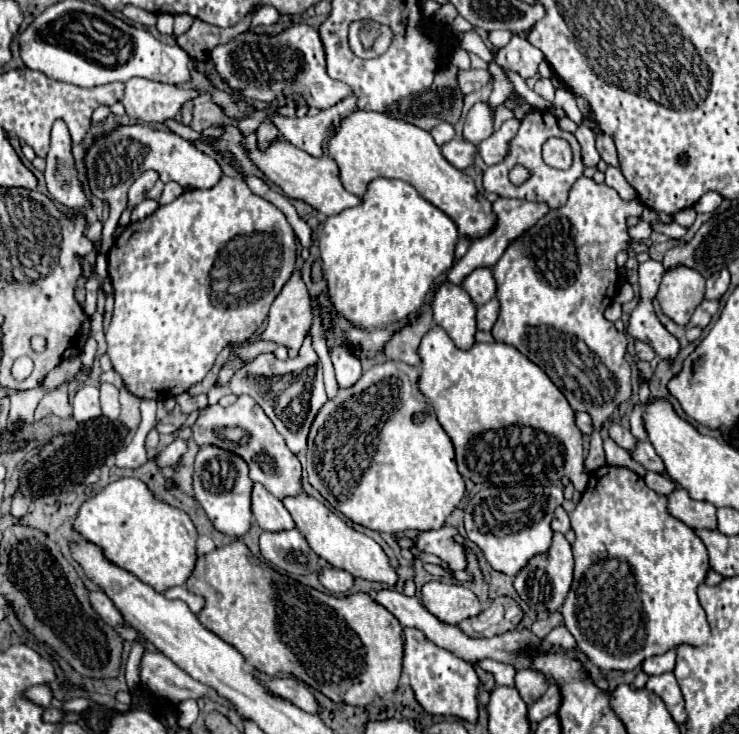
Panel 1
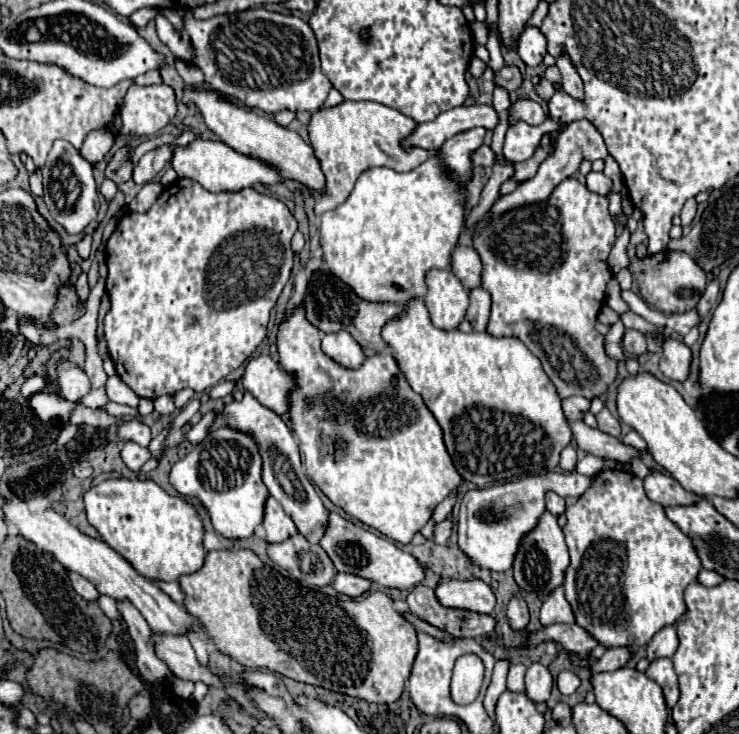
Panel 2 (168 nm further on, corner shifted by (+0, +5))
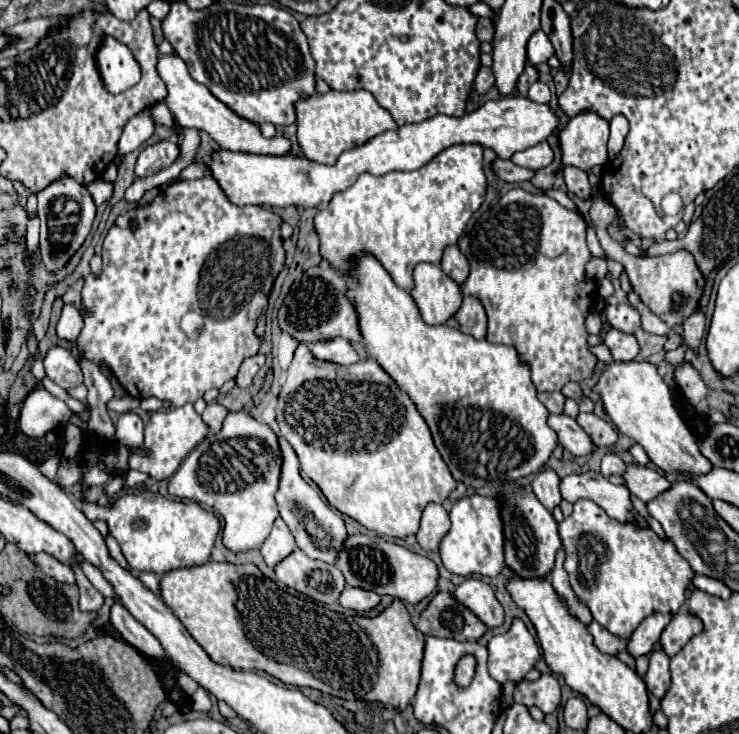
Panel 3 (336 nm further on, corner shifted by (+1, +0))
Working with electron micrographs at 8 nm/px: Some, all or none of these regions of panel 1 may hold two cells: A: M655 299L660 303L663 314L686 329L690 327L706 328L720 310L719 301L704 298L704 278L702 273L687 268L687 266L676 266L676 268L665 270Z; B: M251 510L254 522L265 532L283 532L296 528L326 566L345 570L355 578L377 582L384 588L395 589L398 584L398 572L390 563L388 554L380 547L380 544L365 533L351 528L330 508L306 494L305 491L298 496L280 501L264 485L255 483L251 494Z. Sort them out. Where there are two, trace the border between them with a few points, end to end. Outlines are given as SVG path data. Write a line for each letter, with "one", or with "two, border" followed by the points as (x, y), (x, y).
A: two, border (704, 298), (691, 313), (685, 327)
B: two, border (283, 501), (283, 506), (293, 519), (296, 527)

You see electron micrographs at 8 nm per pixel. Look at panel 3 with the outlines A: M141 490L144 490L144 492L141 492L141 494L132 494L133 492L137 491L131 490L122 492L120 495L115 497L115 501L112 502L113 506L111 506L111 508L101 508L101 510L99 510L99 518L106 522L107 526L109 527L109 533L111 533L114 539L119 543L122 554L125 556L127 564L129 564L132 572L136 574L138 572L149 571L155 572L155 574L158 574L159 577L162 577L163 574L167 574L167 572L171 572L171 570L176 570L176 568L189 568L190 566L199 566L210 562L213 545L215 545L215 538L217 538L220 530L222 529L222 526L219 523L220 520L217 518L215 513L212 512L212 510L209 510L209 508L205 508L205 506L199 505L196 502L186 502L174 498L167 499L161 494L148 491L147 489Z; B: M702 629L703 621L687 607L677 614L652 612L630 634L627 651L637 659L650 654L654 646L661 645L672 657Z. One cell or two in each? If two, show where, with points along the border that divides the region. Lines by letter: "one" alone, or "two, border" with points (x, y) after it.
A: one
B: two, border (674, 614), (661, 632), (660, 644)

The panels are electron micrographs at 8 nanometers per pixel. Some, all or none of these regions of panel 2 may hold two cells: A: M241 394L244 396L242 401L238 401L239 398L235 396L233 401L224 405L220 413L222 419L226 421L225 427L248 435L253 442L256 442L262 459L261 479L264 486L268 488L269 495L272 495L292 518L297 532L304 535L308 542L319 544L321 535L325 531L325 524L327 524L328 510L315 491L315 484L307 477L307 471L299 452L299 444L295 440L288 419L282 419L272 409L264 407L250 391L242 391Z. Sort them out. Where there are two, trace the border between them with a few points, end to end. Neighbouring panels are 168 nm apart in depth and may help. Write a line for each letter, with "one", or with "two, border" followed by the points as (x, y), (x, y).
A: one

